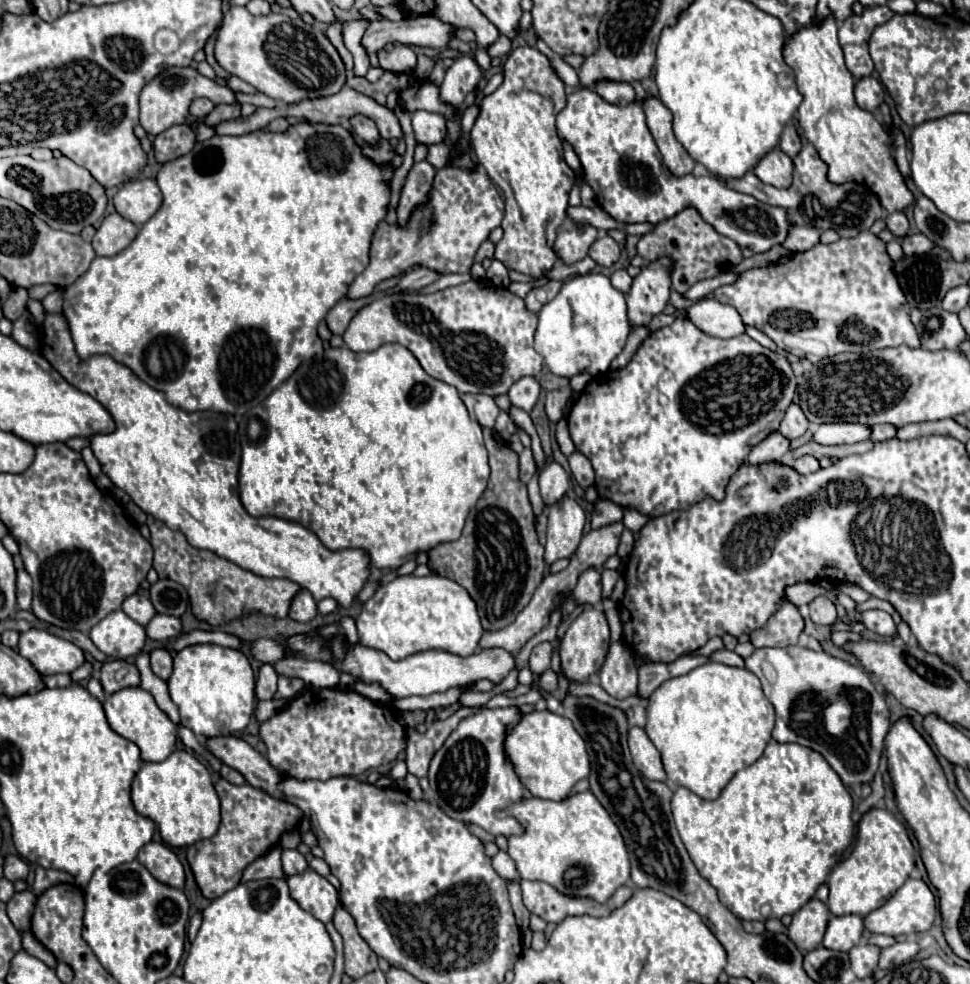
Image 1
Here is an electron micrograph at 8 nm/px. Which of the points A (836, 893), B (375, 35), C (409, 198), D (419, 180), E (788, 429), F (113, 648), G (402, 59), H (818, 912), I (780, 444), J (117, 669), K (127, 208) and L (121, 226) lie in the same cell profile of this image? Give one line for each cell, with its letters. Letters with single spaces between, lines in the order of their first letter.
A
B
C D
E
F
G
H
I
J
K
L

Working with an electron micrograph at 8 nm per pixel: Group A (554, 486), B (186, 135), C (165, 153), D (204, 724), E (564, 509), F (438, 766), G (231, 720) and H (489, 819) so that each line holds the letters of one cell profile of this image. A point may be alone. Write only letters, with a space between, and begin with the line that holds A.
A
B C
D G
E
F H

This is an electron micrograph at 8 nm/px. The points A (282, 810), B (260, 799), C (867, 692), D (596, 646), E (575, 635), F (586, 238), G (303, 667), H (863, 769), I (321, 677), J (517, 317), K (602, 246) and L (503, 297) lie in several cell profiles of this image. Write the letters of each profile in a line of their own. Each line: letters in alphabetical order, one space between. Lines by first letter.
A B
C H
D E
F
G I
J L
K

